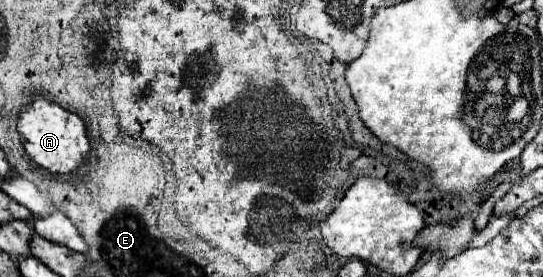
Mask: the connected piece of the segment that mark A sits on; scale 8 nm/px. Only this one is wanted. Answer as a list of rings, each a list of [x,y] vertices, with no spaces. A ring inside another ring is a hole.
[[[41,98],[35,100],[19,118],[17,130],[21,134],[21,142],[25,152],[33,162],[37,162],[41,168],[49,170],[51,174],[71,174],[77,172],[81,166],[87,164],[89,160],[89,140],[85,134],[85,124],[83,120],[73,114],[63,110],[57,104],[43,102]]]

